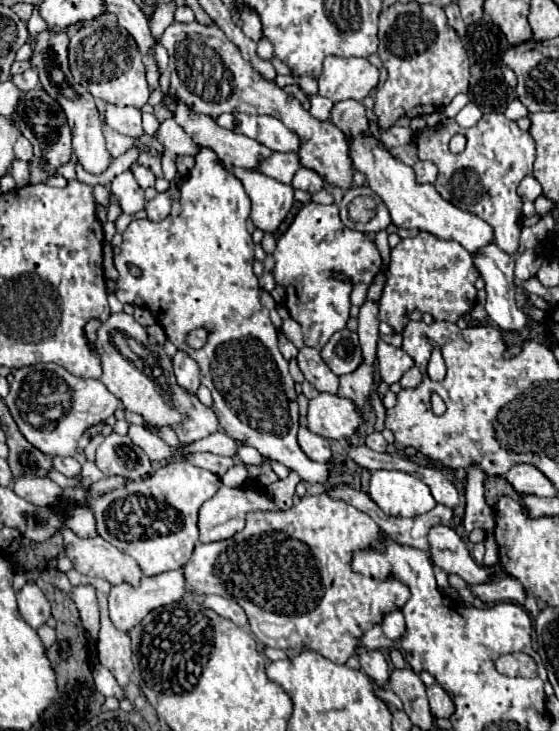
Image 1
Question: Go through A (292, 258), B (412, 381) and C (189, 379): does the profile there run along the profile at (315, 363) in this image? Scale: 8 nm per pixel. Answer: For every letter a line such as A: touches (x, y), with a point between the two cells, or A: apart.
A: touches (313, 347)
B: apart
C: apart

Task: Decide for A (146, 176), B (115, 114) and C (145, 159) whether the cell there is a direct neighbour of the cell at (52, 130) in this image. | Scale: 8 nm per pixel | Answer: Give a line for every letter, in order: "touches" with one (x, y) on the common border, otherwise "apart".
A: apart
B: apart
C: apart

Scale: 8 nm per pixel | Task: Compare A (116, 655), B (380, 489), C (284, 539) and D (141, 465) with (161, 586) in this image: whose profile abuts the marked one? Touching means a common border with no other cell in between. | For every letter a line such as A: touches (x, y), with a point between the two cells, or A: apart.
A: touches (110, 616)
B: apart
C: touches (186, 579)
D: apart

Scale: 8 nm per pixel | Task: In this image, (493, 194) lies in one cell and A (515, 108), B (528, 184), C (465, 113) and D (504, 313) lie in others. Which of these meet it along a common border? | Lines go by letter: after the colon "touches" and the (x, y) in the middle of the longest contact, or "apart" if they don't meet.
A: touches (508, 118)
B: touches (518, 184)
C: touches (465, 127)
D: touches (503, 251)

